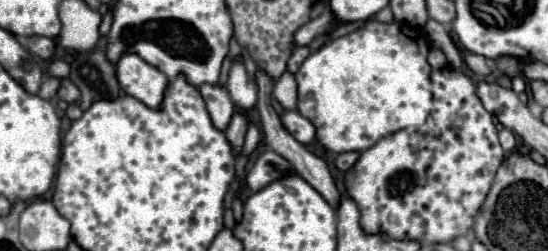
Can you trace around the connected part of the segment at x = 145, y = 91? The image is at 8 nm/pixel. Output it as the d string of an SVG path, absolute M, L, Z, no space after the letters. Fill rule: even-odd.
M122 54L116 62L116 80L126 94L144 102L148 108L160 108L168 86L166 74L144 62L138 54Z

